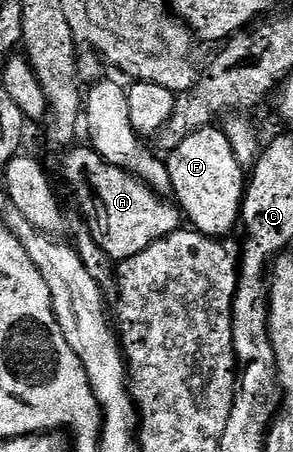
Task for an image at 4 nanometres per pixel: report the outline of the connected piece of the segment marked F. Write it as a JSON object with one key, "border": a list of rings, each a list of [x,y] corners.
{"border":[[[211,125],[192,133],[192,137],[184,140],[176,150],[169,152],[170,187],[174,190],[173,198],[180,208],[185,222],[200,234],[213,237],[224,237],[235,226],[239,226],[242,217],[242,201],[246,197],[247,172],[236,159],[232,145],[228,145],[228,137],[221,126]]]}

